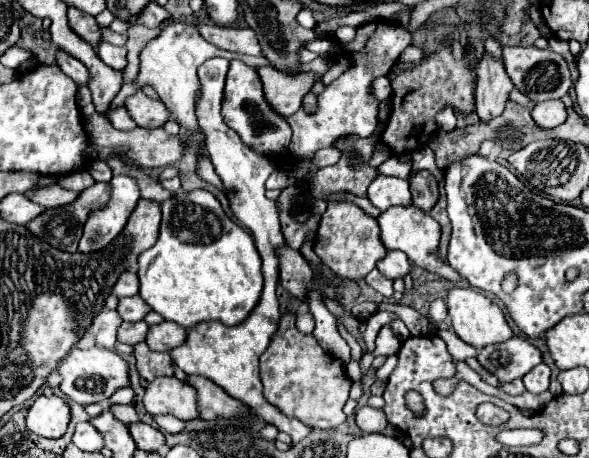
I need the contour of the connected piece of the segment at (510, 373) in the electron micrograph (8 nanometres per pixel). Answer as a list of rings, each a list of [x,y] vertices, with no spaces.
[[[510,338],[500,344],[486,346],[478,352],[478,362],[500,382],[512,382],[526,376],[542,362],[542,352],[524,338]]]

